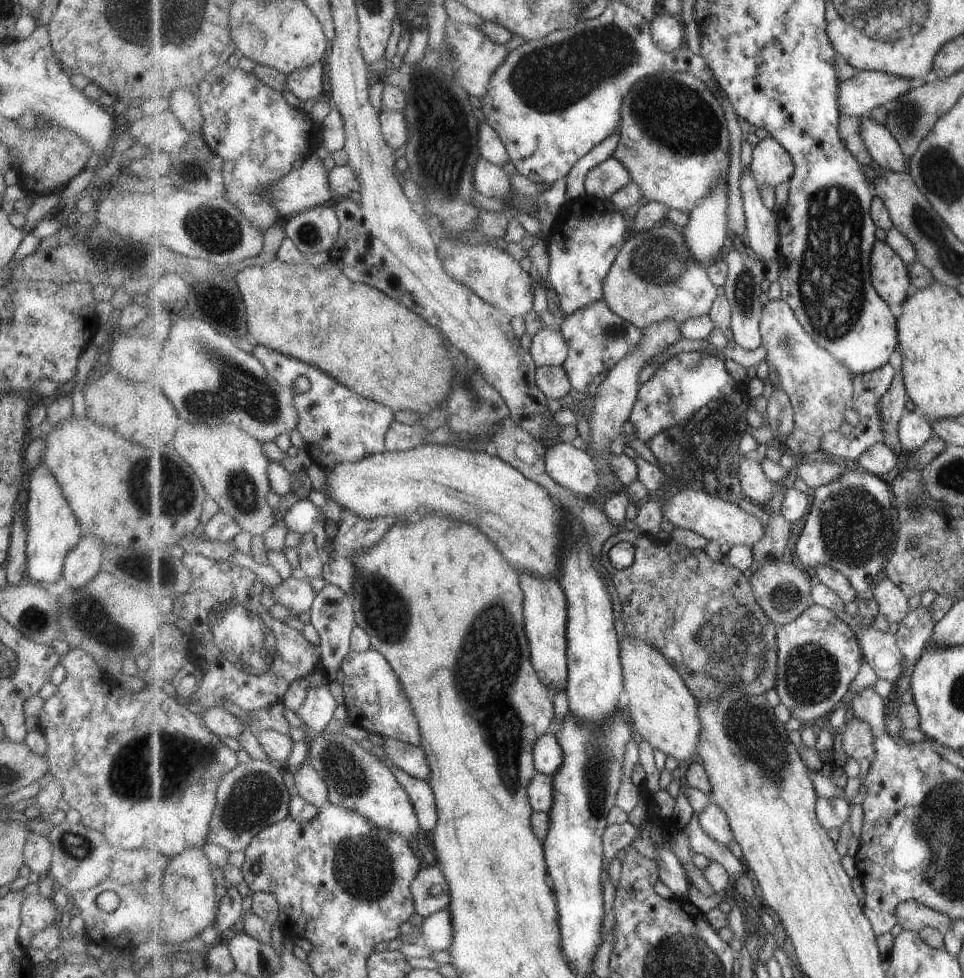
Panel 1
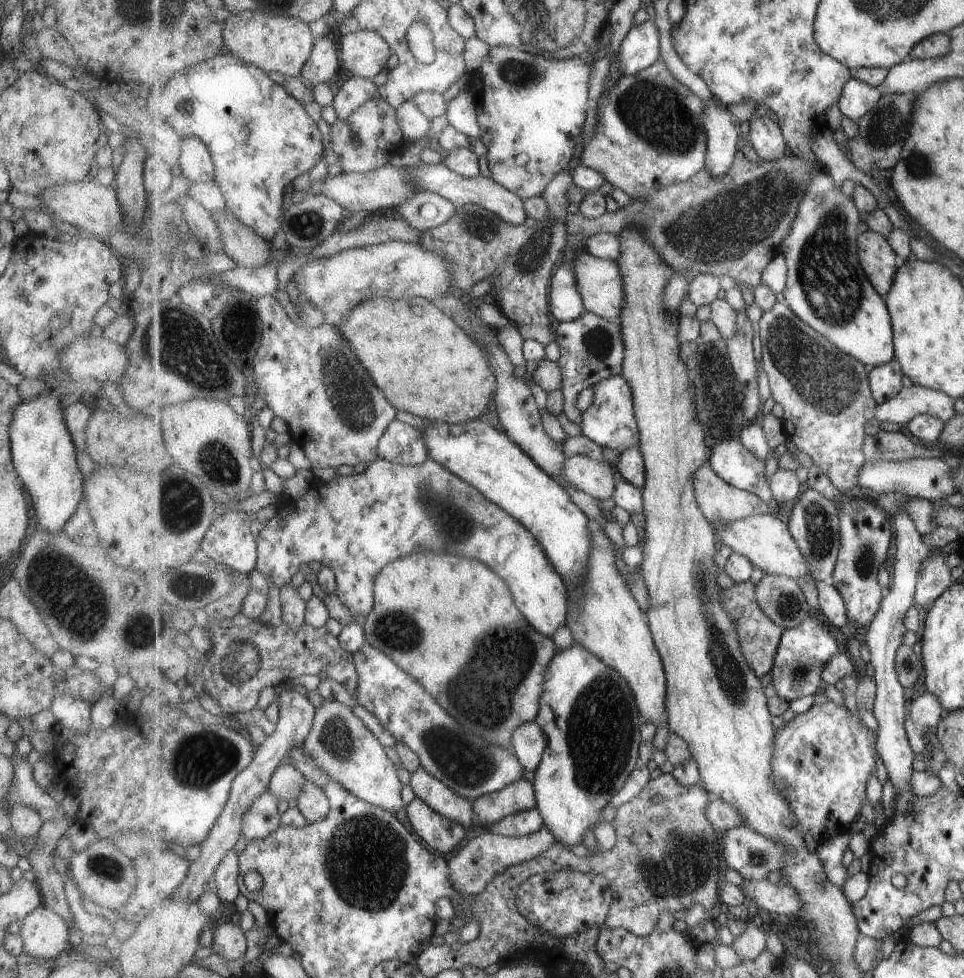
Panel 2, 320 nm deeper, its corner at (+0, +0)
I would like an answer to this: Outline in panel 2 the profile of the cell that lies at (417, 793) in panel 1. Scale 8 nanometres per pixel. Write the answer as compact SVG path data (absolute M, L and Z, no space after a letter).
M415 796L406 810L416 834L443 855L460 850L468 840L468 832L463 825L443 816L422 798Z

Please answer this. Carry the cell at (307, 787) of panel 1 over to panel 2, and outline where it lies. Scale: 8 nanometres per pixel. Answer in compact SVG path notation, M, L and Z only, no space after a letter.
M306 776L297 800L294 803L299 810L308 818L310 823L323 820L330 813L330 798L324 791L323 785Z

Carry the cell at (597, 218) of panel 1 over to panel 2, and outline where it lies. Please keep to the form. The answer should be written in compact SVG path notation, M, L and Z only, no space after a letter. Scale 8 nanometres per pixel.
M574 262L570 265L558 265L550 284L550 312L559 322L577 320L586 311L583 297L579 292L574 271Z

